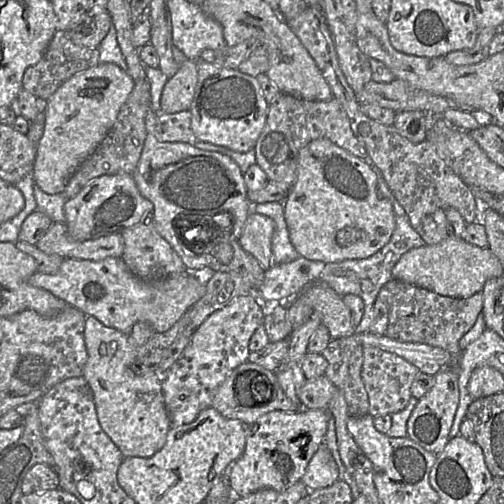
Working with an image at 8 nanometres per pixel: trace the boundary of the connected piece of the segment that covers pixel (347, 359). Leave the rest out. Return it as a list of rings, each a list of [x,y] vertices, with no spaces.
[[[358,335],[332,339],[322,355],[328,362],[326,376],[345,397],[350,417],[369,411],[369,398],[362,380],[363,346]]]

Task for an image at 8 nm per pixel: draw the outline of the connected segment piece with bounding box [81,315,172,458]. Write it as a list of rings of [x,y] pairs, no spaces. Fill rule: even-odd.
[[[90,315],[85,319],[84,340],[87,362],[81,376],[88,382],[93,393],[101,428],[116,444],[124,457],[151,457],[164,446],[167,433],[172,426],[162,393],[162,375],[155,370],[146,374],[136,374],[133,371],[136,349],[130,344],[129,335],[103,325],[97,318]]]

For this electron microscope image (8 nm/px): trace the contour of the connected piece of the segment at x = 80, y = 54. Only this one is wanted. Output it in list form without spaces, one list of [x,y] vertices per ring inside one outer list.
[[[58,30],[49,42],[41,60],[27,68],[24,72],[22,89],[31,93],[36,98],[48,100],[68,79],[99,63],[99,51],[97,49],[78,46],[73,42],[69,31]]]

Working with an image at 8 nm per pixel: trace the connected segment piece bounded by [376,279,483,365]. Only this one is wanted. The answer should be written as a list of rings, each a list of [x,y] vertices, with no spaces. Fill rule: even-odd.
[[[391,279],[381,288],[376,299],[386,301],[389,307],[385,336],[401,342],[442,348],[454,357],[452,365],[458,365],[462,354],[459,342],[475,325],[483,309],[482,293],[476,293],[468,298],[454,298],[395,279]]]

